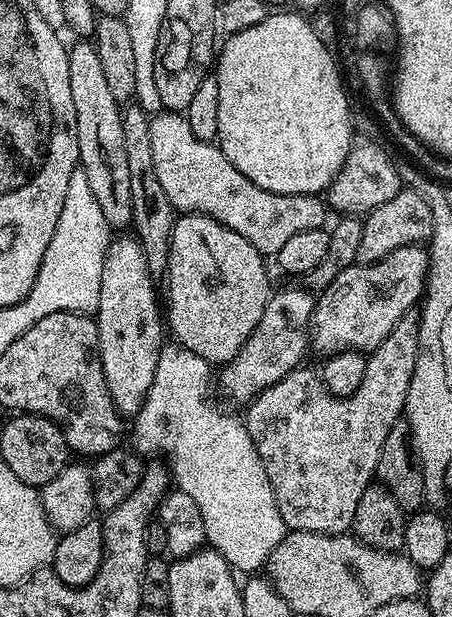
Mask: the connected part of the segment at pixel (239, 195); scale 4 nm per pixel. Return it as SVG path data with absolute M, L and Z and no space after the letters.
M159 112L150 119L150 131L152 132L152 160L156 163L156 177L164 188L164 196L174 206L175 211L182 214L203 214L228 228L232 232L240 232L248 244L258 249L263 256L277 255L280 248L284 248L285 242L296 236L296 232L308 232L309 230L321 230L327 225L326 212L328 206L319 195L316 194L277 194L268 192L252 180L245 178L228 156L214 142L200 140L188 128L188 120L182 112Z

